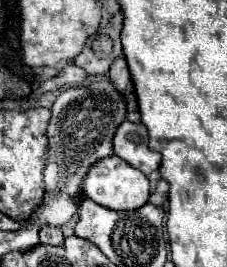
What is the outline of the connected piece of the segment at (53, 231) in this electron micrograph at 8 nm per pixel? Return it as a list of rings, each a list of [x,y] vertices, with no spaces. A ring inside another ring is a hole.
[[[43,226],[43,228],[39,230],[39,240],[41,240],[43,244],[61,246],[63,240],[65,240],[65,236],[63,236],[61,228],[55,228],[55,226]]]

